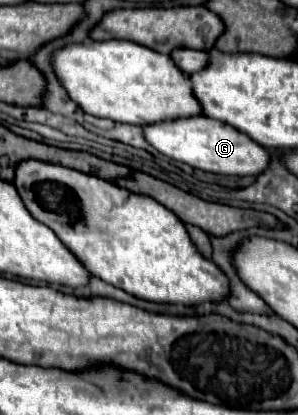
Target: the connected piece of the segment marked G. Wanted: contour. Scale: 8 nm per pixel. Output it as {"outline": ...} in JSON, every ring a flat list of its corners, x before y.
{"outline":[[205,115,193,117,193,119,161,121,155,125,147,125,143,129,145,129,147,141,159,153,175,161,183,161,195,169,221,173,221,175,237,175,237,177,255,175,257,177,261,171,265,171,265,167,269,167,269,161,271,161,267,149,259,147,259,143,253,143,249,135,241,135,241,131,237,131,235,127,229,127,227,123,221,123,221,121,213,121]]}

